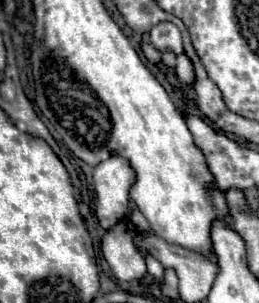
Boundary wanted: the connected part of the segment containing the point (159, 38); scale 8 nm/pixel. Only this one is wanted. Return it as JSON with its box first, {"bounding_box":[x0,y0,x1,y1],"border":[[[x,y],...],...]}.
{"bounding_box":[150,21,182,53],"border":[[[164,21],[160,25],[156,25],[152,31],[150,31],[150,41],[152,45],[158,49],[158,51],[164,51],[164,49],[170,49],[174,53],[182,53],[182,37],[180,37],[180,31],[174,23],[170,21]]]}

